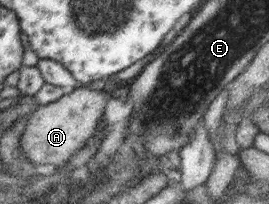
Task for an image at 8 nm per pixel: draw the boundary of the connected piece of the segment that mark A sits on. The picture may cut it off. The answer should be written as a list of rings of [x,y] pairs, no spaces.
[[[87,85],[72,88],[55,102],[37,106],[35,112],[29,116],[21,136],[22,153],[45,171],[66,166],[88,139],[95,135],[110,98],[106,91],[92,90]]]

